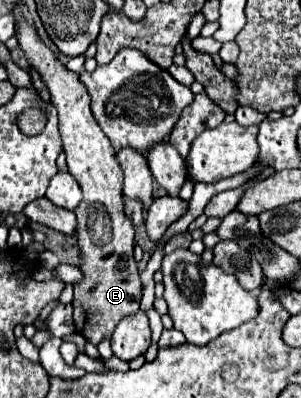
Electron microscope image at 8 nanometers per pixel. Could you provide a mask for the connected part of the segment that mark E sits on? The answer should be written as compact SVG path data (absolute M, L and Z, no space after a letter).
M25 21L17 23L17 39L29 63L41 73L45 85L51 91L51 103L59 111L59 131L67 155L69 173L83 189L83 201L77 205L77 247L81 253L79 269L83 279L73 283L73 321L75 333L81 333L89 343L99 345L103 339L111 339L117 323L139 311L141 301L141 279L139 269L133 259L135 231L131 219L125 215L123 207L123 171L117 163L115 149L103 135L101 127L91 113L91 99L77 73L65 69L57 55L39 39L33 27Z

